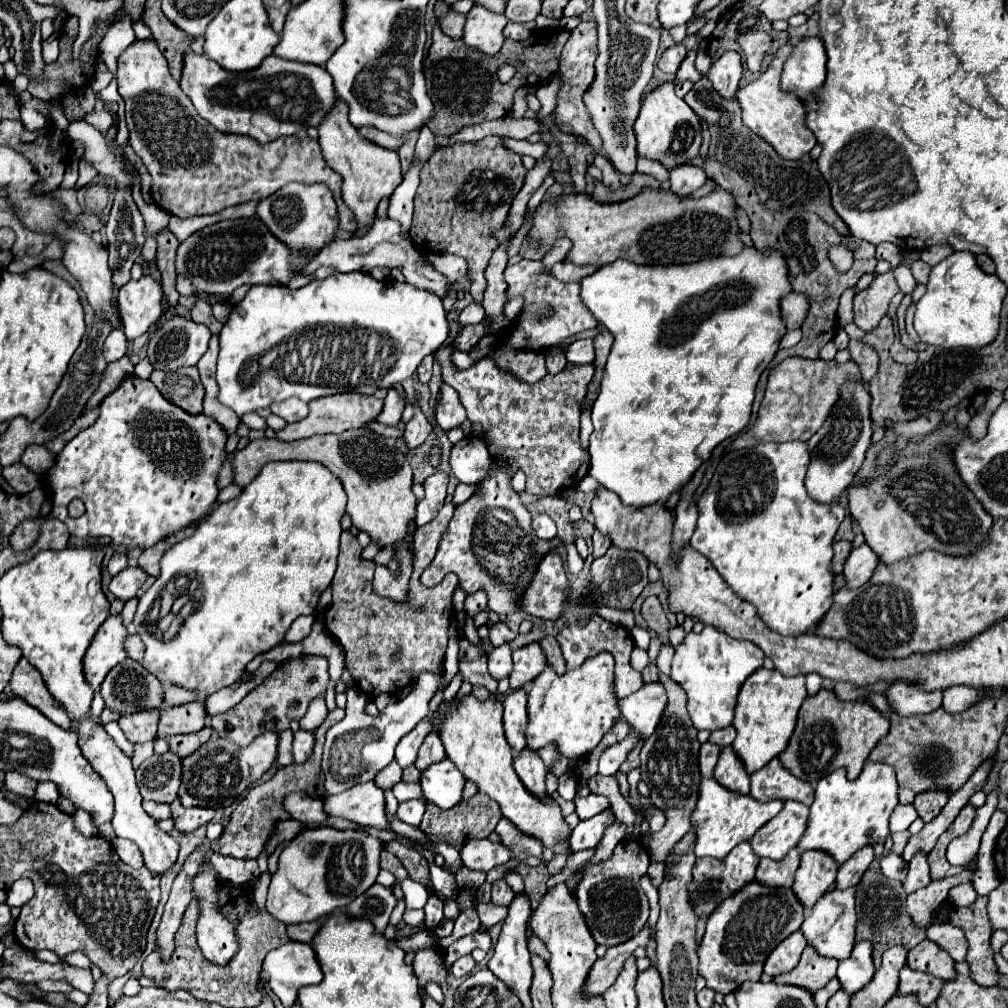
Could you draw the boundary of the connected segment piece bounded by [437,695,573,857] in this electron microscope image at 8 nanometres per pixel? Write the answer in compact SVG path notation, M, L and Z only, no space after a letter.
M473 695L465 697L457 711L449 707L447 701L439 705L439 709L445 713L443 723L437 727L439 737L443 741L447 757L455 763L461 773L471 779L479 793L489 795L493 801L499 803L503 817L509 819L521 833L535 837L543 843L543 847L549 847L555 855L571 857L573 849L569 849L569 833L571 827L567 825L559 803L551 797L537 797L531 795L525 785L521 785L521 779L513 771L513 755L511 745L505 741L505 731L501 725L503 717L503 705L495 697L489 697L487 701L477 701Z

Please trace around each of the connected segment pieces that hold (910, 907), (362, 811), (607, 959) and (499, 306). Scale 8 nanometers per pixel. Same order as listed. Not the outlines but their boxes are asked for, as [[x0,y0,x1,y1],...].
[[907,869,975,925],[325,781,391,829],[587,923,651,995],[483,241,509,331]]

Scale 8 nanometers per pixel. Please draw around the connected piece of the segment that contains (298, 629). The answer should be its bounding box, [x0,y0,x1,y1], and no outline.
[285,615,315,643]

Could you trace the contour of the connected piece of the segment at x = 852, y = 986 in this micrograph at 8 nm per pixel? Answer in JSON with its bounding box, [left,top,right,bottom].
[837,941,875,997]

